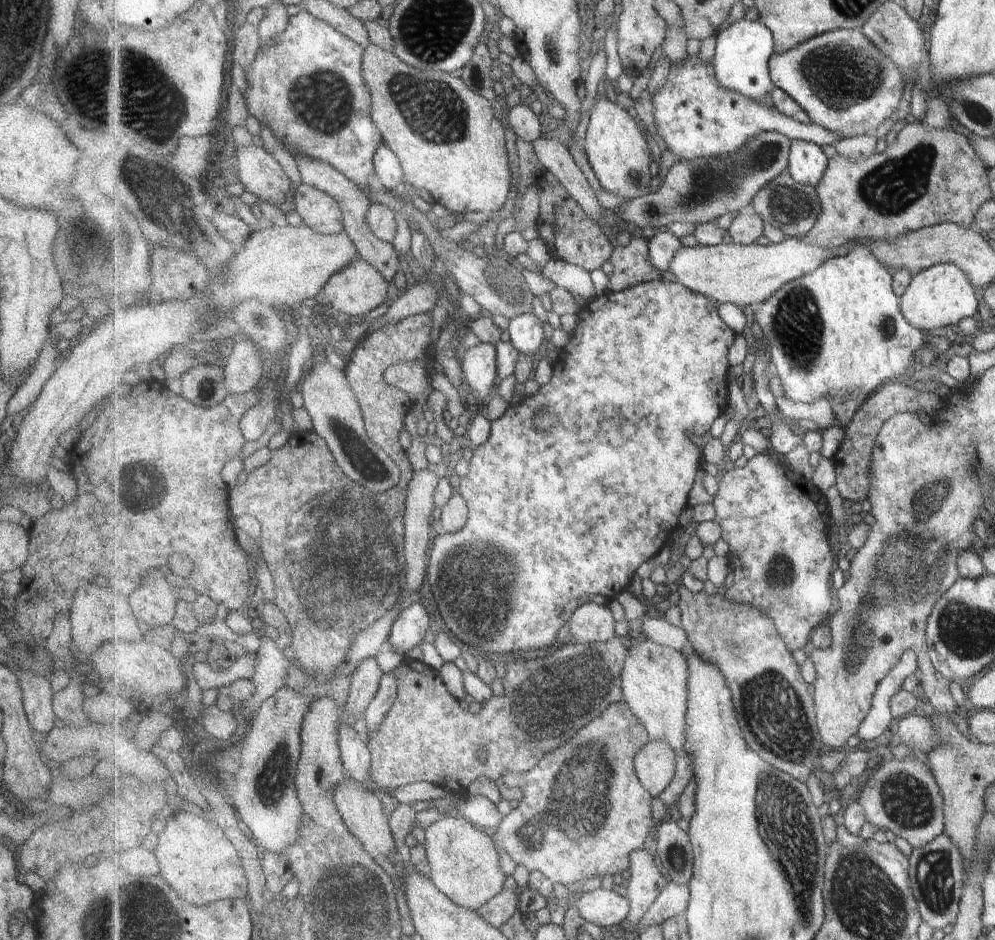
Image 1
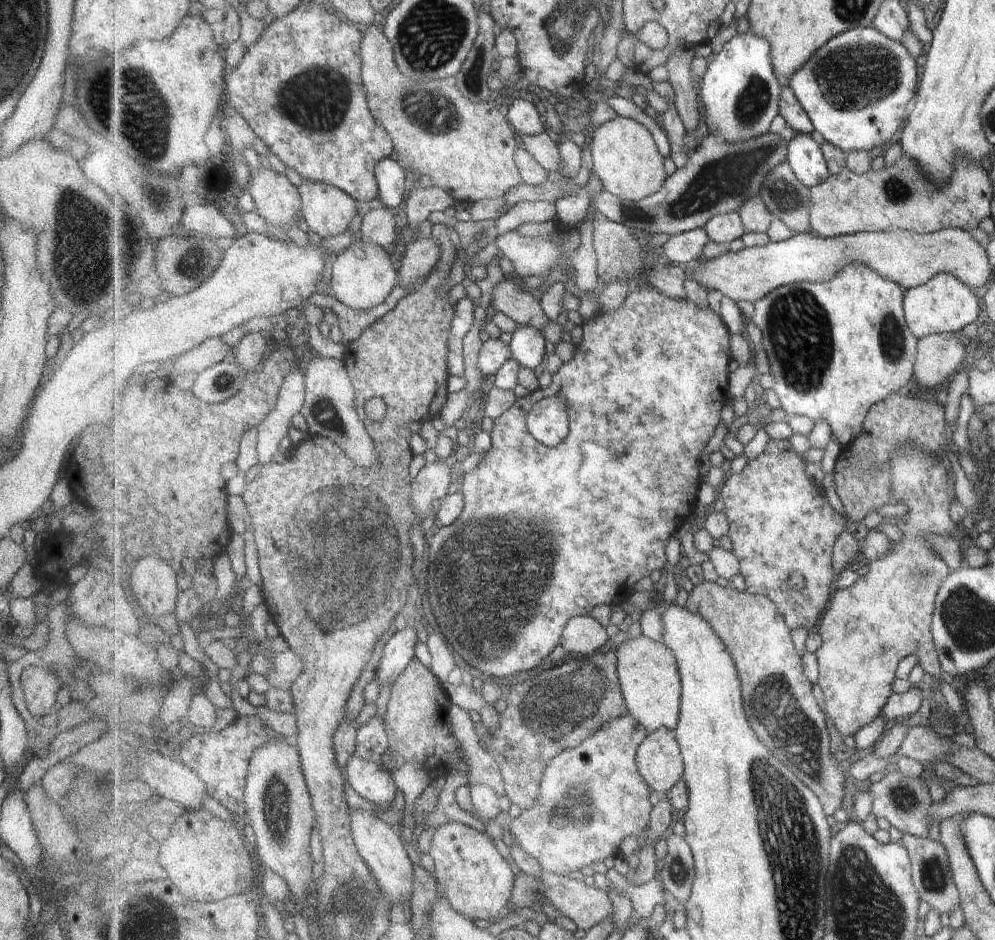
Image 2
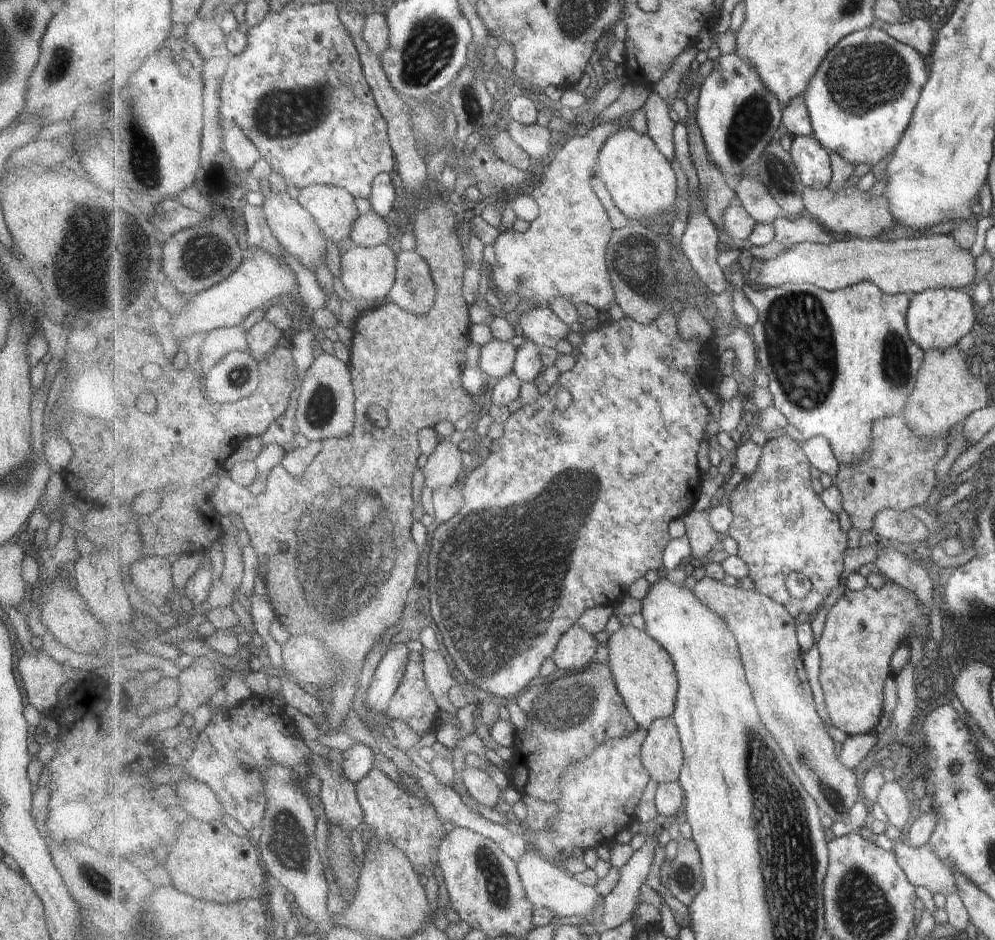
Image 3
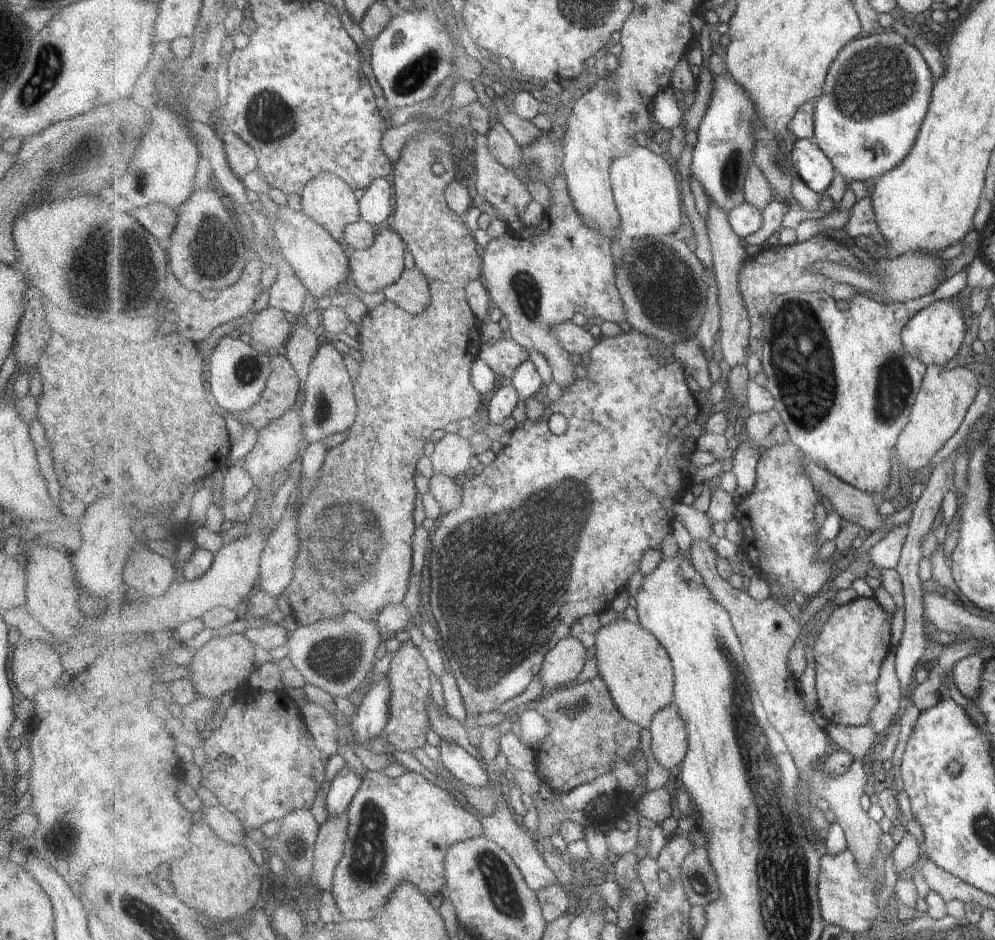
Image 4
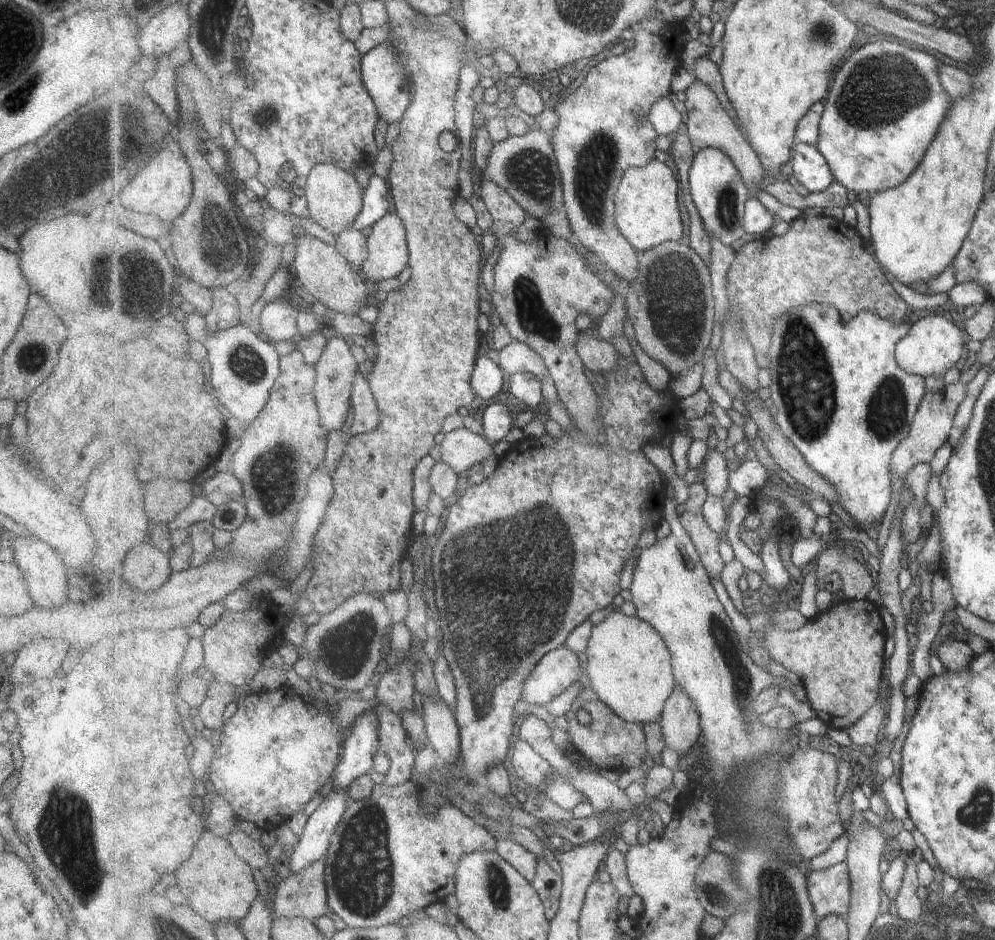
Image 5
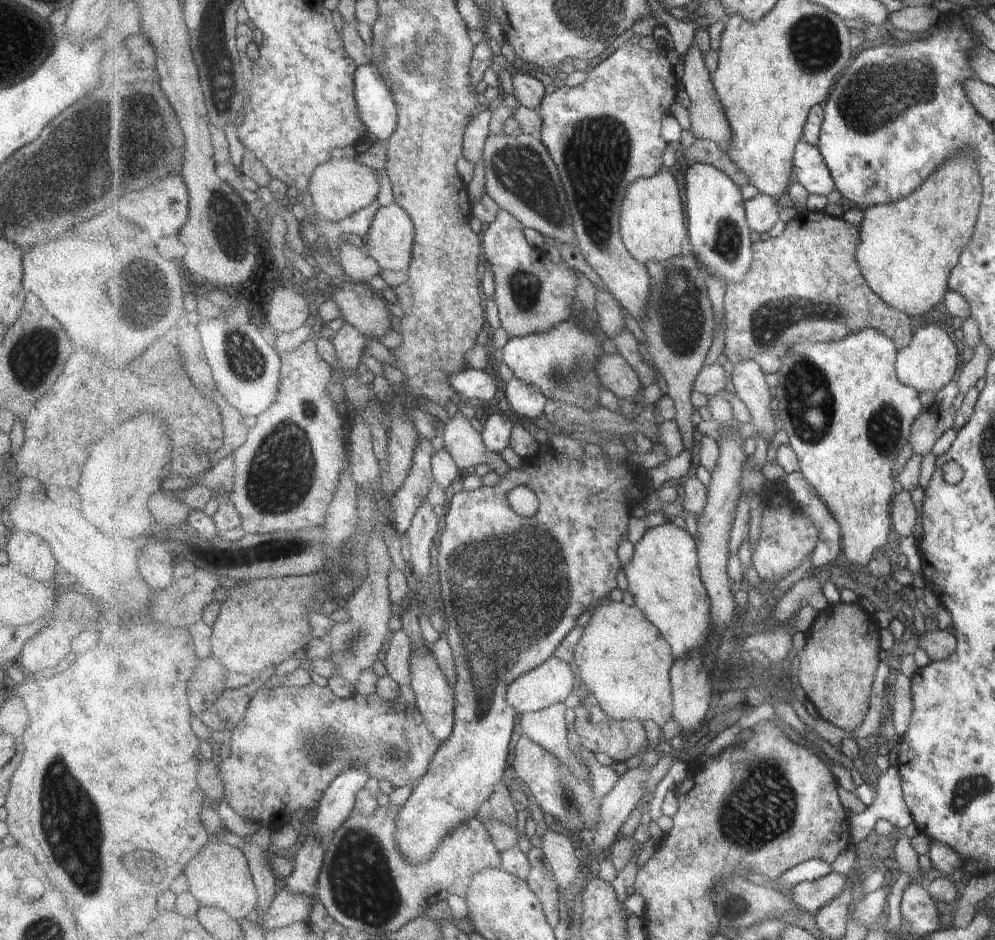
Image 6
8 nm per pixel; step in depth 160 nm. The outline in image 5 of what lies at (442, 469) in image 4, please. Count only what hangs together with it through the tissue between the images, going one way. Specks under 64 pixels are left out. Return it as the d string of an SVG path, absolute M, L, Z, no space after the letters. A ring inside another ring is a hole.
M465 427L445 433L441 442L441 460L449 463L460 476L468 475L475 464L481 464L493 455L498 461L489 440Z

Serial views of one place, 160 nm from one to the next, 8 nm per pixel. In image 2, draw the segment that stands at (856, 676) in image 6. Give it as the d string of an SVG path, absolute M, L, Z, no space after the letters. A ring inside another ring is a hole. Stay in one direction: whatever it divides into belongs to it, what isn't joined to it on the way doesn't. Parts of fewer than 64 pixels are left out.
M902 443L898 456L892 461L894 470L894 489L896 502L899 502L899 515L891 522L897 525L902 534L902 541L893 542L892 552L867 564L868 572L860 577L850 587L835 589L828 611L822 616L817 632L822 636L822 645L815 653L819 677L817 684L824 694L824 710L833 722L835 729L844 736L854 736L867 725L872 725L882 714L884 706L894 693L896 670L903 657L915 655L918 664L928 677L937 679L937 684L943 684L939 676L940 663L934 644L931 644L929 634L929 616L935 610L936 593L939 586L947 578L950 568L935 558L927 558L927 548L920 542L921 533L933 533L949 537L956 524L947 515L948 505L955 500L953 492L953 476L947 476L945 468L937 458L923 455L911 445Z

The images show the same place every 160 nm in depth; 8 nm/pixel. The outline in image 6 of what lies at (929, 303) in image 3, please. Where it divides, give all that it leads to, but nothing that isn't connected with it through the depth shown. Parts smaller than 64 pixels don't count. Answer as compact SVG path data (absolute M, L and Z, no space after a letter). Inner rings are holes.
M939 326L918 328L909 344L898 352L896 371L901 384L913 387L917 392L937 392L943 388L955 374L957 350L949 336Z

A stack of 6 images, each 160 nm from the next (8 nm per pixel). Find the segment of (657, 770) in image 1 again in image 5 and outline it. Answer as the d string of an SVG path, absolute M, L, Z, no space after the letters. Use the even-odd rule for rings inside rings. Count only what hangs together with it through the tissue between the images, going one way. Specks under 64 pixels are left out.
M676 685L672 696L665 703L660 725L668 747L676 750L679 757L689 754L698 746L702 738L700 714L681 685Z

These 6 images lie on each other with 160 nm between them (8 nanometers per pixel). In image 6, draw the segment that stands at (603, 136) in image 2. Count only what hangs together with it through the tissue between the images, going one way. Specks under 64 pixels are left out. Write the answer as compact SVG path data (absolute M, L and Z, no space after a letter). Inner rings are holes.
M667 167L650 179L637 179L628 188L620 216L621 234L625 246L637 259L647 265L648 262L667 262L683 255L683 242L687 238L685 210L679 196L679 186Z

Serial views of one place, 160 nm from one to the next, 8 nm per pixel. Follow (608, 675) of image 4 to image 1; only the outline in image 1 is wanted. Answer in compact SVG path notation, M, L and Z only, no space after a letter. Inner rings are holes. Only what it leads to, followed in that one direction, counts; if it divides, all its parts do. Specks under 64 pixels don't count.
M645 639L630 648L623 670L624 702L644 723L651 741L667 742L677 754L683 754L689 736L689 666L681 651Z

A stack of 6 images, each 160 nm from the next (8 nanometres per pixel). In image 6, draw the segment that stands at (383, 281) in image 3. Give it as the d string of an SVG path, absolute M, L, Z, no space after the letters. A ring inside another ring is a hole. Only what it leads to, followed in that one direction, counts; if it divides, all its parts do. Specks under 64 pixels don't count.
M397 202L381 207L369 231L365 249L381 269L408 270L416 244L416 226L410 214Z

